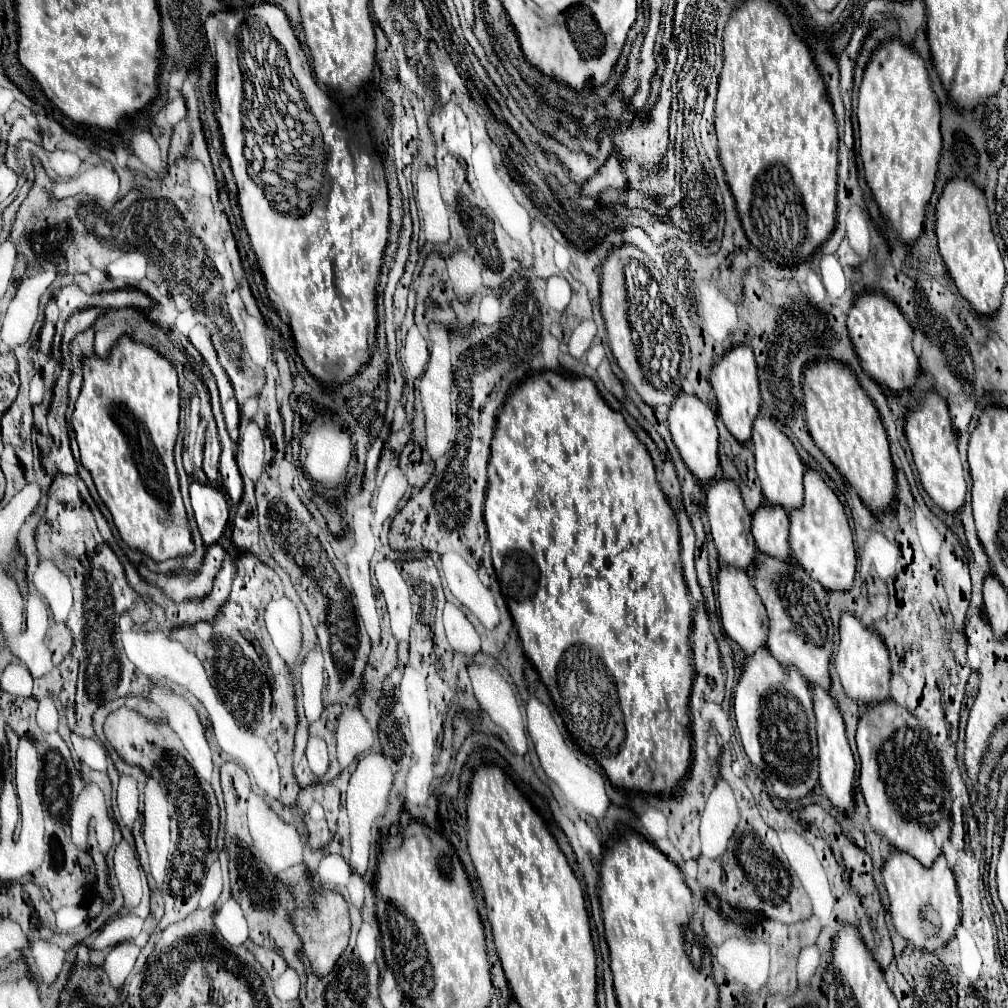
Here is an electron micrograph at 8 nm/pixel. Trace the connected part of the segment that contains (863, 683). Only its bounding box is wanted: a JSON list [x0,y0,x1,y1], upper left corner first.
[835,612,891,704]

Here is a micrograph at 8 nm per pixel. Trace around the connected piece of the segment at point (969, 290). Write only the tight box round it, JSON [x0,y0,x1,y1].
[935,178,1005,314]

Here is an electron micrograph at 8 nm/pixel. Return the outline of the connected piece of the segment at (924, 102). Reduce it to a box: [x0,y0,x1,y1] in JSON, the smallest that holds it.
[857,40,941,244]

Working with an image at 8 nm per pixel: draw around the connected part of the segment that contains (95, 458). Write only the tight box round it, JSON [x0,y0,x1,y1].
[71,338,193,562]

